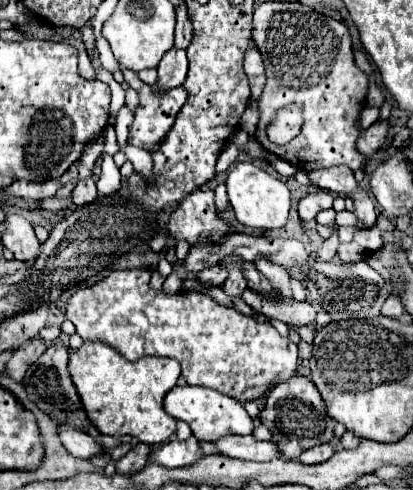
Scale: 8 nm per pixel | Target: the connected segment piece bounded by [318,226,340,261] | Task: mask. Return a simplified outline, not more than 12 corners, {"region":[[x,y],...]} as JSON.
{"region":[[337,227],[318,251],[321,261],[334,257],[340,244]]}

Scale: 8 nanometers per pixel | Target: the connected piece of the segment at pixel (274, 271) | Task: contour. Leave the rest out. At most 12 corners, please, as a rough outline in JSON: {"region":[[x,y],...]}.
{"region":[[258,258],[254,264],[286,298],[292,298],[290,276],[278,264]]}

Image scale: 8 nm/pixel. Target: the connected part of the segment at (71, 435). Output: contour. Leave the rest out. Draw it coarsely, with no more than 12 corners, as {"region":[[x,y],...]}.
{"region":[[58,426],[66,450],[82,460],[102,452],[92,436]]}

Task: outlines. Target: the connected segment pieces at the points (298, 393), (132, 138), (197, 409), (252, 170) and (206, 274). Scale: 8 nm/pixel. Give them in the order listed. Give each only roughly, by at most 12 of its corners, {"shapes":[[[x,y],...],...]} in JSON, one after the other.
{"shapes":[[[310,378],[268,394],[260,420],[282,456],[334,438],[336,420]],[[138,74],[124,80],[138,92],[128,144],[154,152],[188,92],[152,92]],[[202,386],[172,388],[166,412],[204,442],[252,434],[244,406]],[[252,162],[228,174],[230,206],[240,224],[278,230],[290,190]],[[210,266],[198,272],[200,282],[224,284],[228,270]]]}

